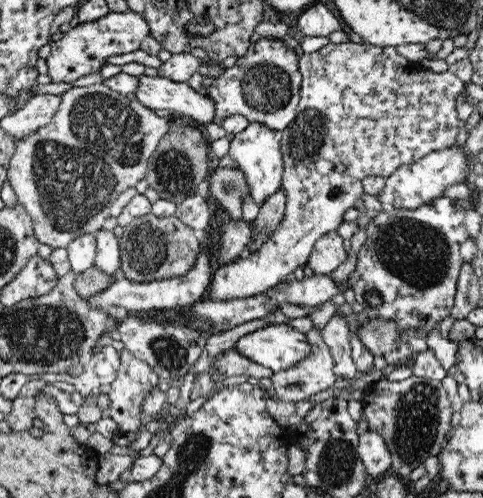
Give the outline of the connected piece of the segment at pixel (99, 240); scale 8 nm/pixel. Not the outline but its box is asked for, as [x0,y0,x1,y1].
[94,228,123,279]

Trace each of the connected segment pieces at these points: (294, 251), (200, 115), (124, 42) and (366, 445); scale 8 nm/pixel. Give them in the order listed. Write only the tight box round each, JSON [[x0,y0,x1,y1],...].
[[204,42,466,302],[136,76,215,128],[45,10,150,83],[357,428,392,482]]

